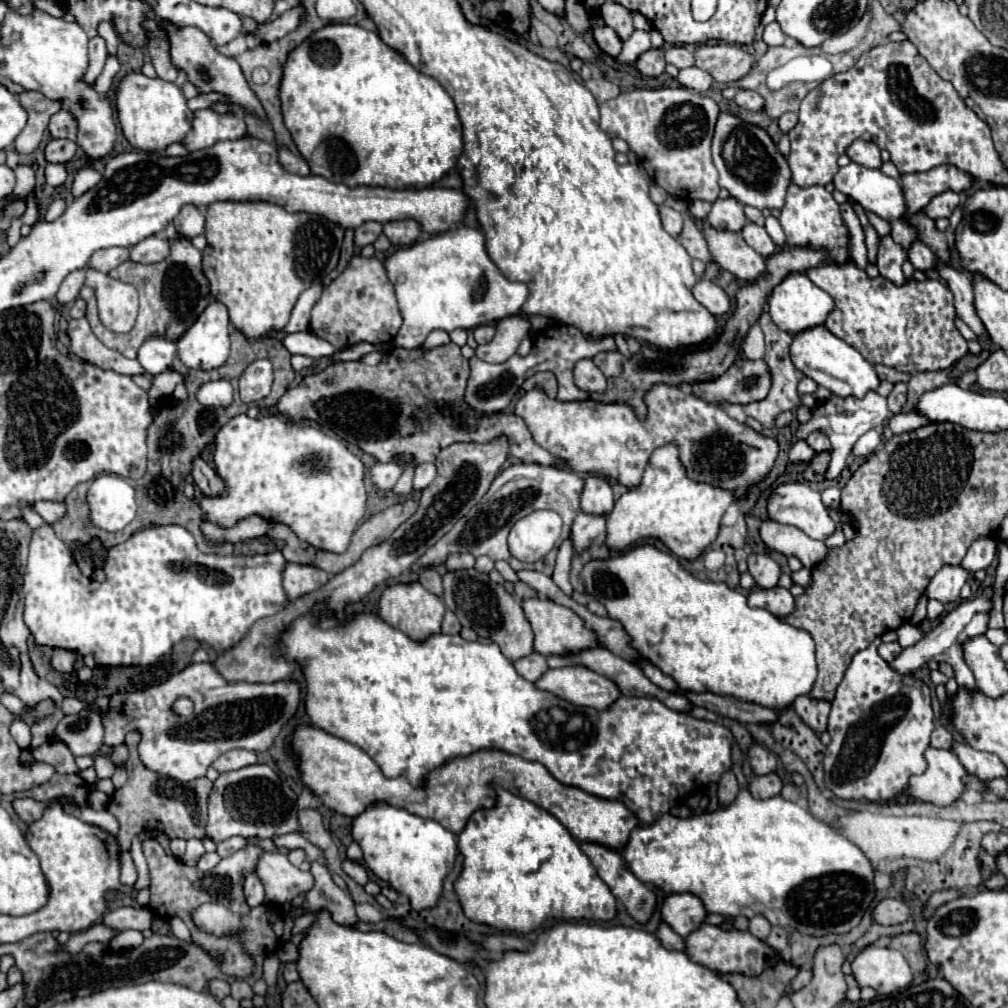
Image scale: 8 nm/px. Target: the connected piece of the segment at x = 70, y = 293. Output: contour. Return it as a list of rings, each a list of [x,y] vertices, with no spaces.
[[[85,269],[71,271],[57,291],[57,301],[59,303],[73,303],[79,297],[83,283],[85,283]]]

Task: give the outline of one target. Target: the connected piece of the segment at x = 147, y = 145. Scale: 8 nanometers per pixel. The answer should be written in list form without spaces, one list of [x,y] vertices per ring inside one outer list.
[[[129,73],[117,87],[117,113],[127,141],[143,151],[165,151],[171,143],[183,143],[191,131],[187,117],[187,99],[183,91],[159,77],[149,79],[143,73]]]

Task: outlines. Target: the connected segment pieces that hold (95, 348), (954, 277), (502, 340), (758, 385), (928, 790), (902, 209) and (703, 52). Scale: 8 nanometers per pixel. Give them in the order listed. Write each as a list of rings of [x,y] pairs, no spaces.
[[[83,317],[83,319],[71,319],[71,321],[69,321],[67,335],[69,335],[69,341],[71,341],[71,345],[69,345],[71,351],[73,351],[79,359],[83,359],[83,361],[87,361],[87,363],[91,363],[91,365],[95,365],[95,367],[99,367],[99,369],[115,371],[115,373],[129,375],[129,377],[145,373],[143,367],[141,367],[141,363],[139,363],[137,359],[131,361],[131,359],[125,359],[119,351],[107,349],[107,347],[93,335],[93,331],[91,331],[91,327],[89,327],[89,321],[87,321],[85,317]]]
[[[939,263],[939,265],[937,265],[937,271],[939,271],[939,275],[947,281],[949,289],[951,289],[953,295],[955,295],[955,309],[957,309],[959,319],[961,319],[963,323],[967,323],[967,325],[977,333],[979,339],[985,339],[987,343],[991,343],[989,333],[987,333],[987,329],[985,329],[983,321],[979,319],[979,315],[977,315],[977,311],[975,311],[975,305],[973,305],[975,293],[973,293],[971,275],[963,273],[963,271],[957,271],[957,269],[953,269],[953,267],[945,265],[945,263]]]
[[[515,315],[501,319],[497,323],[497,335],[493,337],[491,343],[479,345],[475,355],[487,363],[505,363],[511,355],[515,355],[521,339],[529,335],[531,323],[527,317]]]
[[[735,359],[721,377],[691,385],[691,395],[705,403],[747,405],[763,401],[771,389],[771,371],[763,359]]]
[[[929,747],[925,755],[929,767],[923,775],[915,775],[909,781],[905,795],[929,801],[935,805],[951,805],[965,791],[965,777],[969,775],[963,763],[953,751]]]
[[[849,163],[845,167],[841,167],[837,171],[837,175],[833,177],[833,185],[835,189],[839,189],[841,193],[853,197],[863,209],[879,215],[881,219],[885,219],[889,225],[891,225],[891,237],[897,245],[901,245],[905,251],[915,243],[919,241],[919,233],[917,233],[917,227],[911,225],[907,221],[907,203],[905,203],[905,195],[903,195],[903,187],[899,181],[887,177],[885,173],[881,173],[879,169],[867,169],[863,165],[857,165],[857,163]]]
[[[729,43],[701,45],[693,51],[693,57],[695,57],[695,65],[707,71],[717,83],[737,81],[743,75],[747,75],[747,71],[755,65],[753,55]]]

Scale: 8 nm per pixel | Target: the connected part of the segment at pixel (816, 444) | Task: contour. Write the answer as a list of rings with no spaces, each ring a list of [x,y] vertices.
[[[811,433],[807,439],[807,445],[815,451],[815,453],[823,453],[823,451],[829,451],[831,445],[827,443],[827,437],[825,435],[819,435],[819,433]]]

